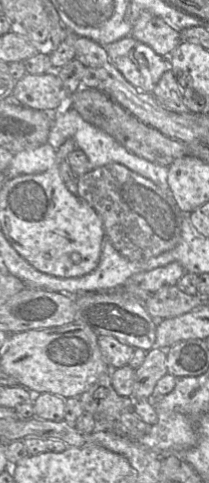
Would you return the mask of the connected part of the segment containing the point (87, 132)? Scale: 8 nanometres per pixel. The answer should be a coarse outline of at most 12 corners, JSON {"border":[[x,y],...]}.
{"border":[[72,97],[52,112],[48,143],[68,138],[88,157],[90,170],[120,163],[172,195],[167,166],[128,151],[85,121]]}

